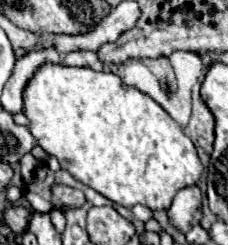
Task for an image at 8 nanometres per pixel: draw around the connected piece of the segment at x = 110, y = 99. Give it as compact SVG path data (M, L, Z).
M60 63L42 65L24 89L24 113L30 119L28 129L38 139L38 145L56 157L62 169L122 207L140 203L152 211L164 211L170 207L172 197L180 189L196 185L204 171L194 143L184 135L180 125L150 95L124 85L114 73L62 67Z

